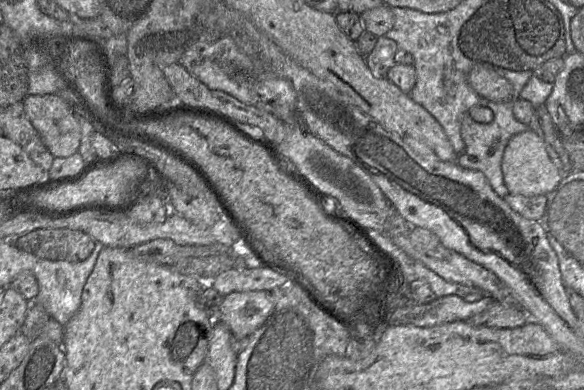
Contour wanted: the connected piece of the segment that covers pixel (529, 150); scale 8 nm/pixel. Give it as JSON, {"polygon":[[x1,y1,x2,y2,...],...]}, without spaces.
{"polygon":[[531,129,510,138,503,153,501,169,504,183,513,195,546,195,553,191,562,179,561,172,551,160,544,141]]}

